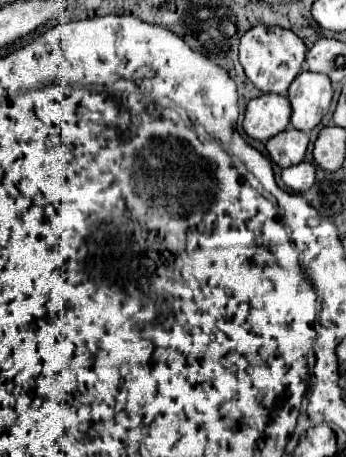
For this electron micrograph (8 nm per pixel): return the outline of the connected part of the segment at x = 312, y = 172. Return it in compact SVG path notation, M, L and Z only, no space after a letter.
M302 161L298 165L282 169L282 181L296 193L308 191L314 185L314 179L316 179L316 167L310 161Z

